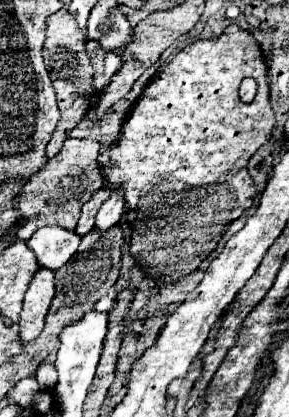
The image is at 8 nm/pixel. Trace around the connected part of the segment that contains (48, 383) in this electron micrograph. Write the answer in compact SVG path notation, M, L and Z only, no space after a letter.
M43 364L37 370L37 376L35 378L39 378L39 386L43 390L51 390L53 384L55 384L55 366L53 364Z

